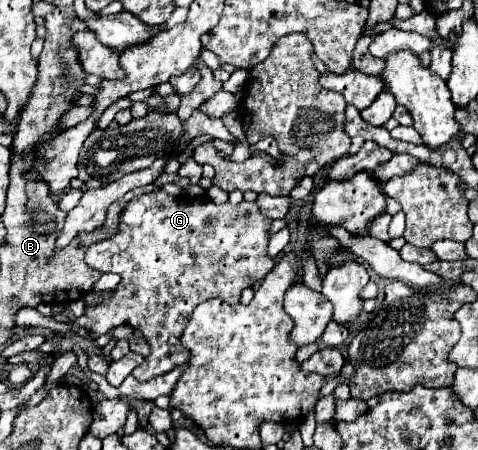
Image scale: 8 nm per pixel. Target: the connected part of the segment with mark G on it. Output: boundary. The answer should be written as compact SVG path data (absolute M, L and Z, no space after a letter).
M153 189L147 195L135 197L127 203L125 211L119 219L119 231L103 241L93 243L85 253L85 263L101 273L119 273L121 281L113 293L109 293L97 305L87 305L79 325L89 329L91 337L97 339L109 333L113 327L131 325L143 331L151 355L133 371L139 381L149 381L161 373L175 369L181 363L187 363L189 355L187 349L181 345L179 337L183 335L187 321L191 319L193 309L207 301L219 297L225 303L239 303L241 291L245 287L253 287L259 283L273 267L273 259L267 257L267 243L269 243L269 229L271 221L259 215L257 203L241 201L239 205L223 203L215 205L207 197L173 197L163 189Z

